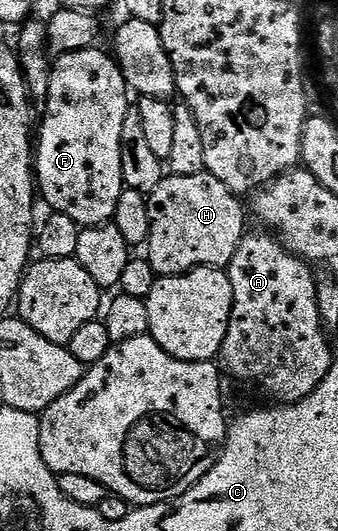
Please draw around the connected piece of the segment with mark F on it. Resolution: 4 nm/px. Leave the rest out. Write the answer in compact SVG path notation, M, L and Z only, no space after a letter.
M99 46L70 52L54 61L49 82L49 94L45 101L47 117L37 128L37 147L33 152L33 171L37 192L47 199L51 212L60 212L80 226L106 224L114 221L117 198L121 198L123 175L121 174L121 126L125 126L125 114L129 107L129 89L123 72L114 55L105 53Z

